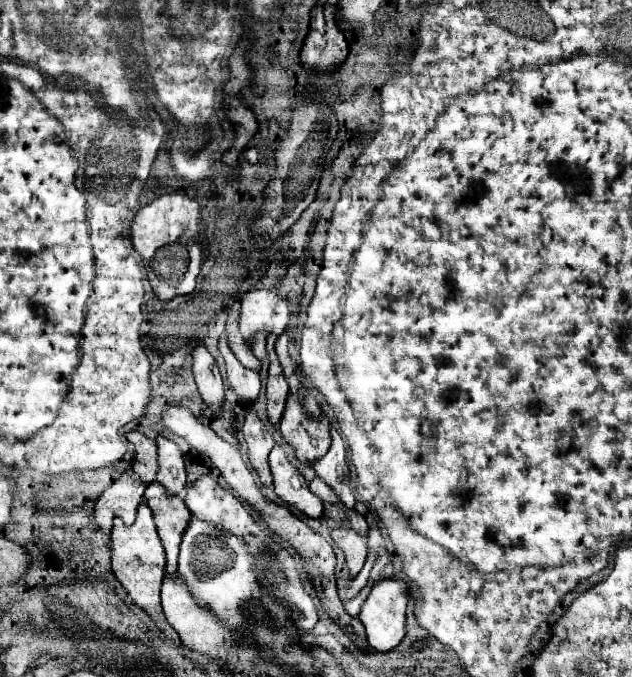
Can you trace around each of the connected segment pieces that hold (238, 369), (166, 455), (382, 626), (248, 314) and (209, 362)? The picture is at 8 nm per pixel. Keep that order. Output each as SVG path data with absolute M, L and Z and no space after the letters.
M225 336L219 338L219 352L221 352L221 356L225 358L225 364L227 364L227 380L229 380L231 388L237 392L237 396L241 400L253 402L259 396L259 390L261 390L259 374L253 372L253 370L243 368L239 364L239 360L233 356L233 352L227 346L227 338Z
M157 436L157 448L159 448L157 484L161 484L167 494L177 496L187 486L187 470L183 454L177 448L177 444L173 444L165 436Z
M381 580L371 588L367 600L361 606L361 614L359 614L359 620L363 622L363 626L367 630L367 642L369 642L371 650L389 652L389 650L397 648L397 644L405 636L407 604L409 604L409 588L401 580Z
M251 290L241 298L241 334L249 342L253 334L283 334L289 322L289 306L283 298L275 296L271 290Z
M197 344L193 350L193 374L195 374L195 382L197 382L203 402L217 416L221 412L221 404L225 400L223 380L221 380L221 374L219 374L219 368L217 368L213 356L205 350L203 344Z

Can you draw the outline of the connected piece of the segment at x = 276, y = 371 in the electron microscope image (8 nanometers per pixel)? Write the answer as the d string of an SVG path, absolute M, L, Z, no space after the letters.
M267 336L267 354L269 354L269 378L267 378L267 418L277 428L285 410L285 400L289 394L289 386L285 382L281 364L275 354L275 336Z

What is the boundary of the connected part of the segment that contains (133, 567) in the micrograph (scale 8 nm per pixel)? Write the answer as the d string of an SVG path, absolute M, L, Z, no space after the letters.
M147 504L139 506L137 522L131 526L127 526L119 518L115 518L113 528L111 528L111 550L113 550L113 574L117 576L121 586L127 590L131 600L153 618L153 622L159 626L159 630L169 640L177 642L179 636L169 626L169 622L165 622L165 614L161 608L159 594L161 594L161 582L165 578L165 550L163 550L163 544L157 536L153 514L151 514Z

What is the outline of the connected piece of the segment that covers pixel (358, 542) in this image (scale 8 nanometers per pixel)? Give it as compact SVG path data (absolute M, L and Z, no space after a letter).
M347 528L331 530L331 538L345 554L349 566L349 578L355 578L367 560L367 538L359 536L357 532L353 534L353 530Z

